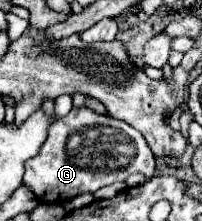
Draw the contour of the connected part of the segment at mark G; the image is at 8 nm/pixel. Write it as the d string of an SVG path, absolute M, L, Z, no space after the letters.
M78 108L50 126L50 134L38 156L26 162L24 184L32 188L40 202L64 202L78 194L124 182L134 172L142 172L150 178L154 168L156 160L152 150L136 128L112 116L100 116L94 110Z

